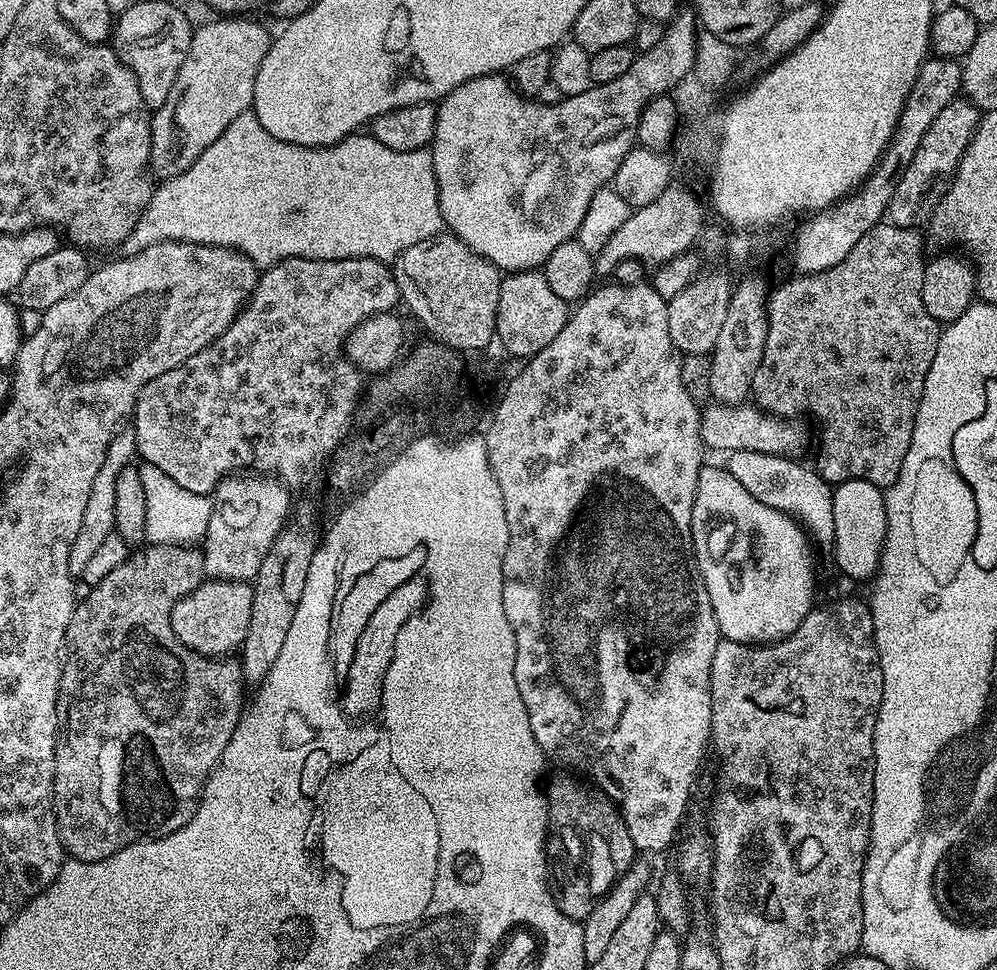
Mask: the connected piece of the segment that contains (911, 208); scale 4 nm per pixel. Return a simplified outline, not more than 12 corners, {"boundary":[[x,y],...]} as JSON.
{"boundary":[[957,98],[930,122],[886,212],[911,228],[936,179],[947,181],[980,125]]}

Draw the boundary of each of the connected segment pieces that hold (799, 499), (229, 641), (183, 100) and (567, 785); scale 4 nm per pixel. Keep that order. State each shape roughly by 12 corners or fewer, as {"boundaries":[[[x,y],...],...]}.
{"boundaries":[[[727,453],[762,506],[834,545],[834,488],[799,459]],[[208,578],[170,626],[200,656],[224,658],[250,626],[251,583]],[[216,18],[192,33],[150,168],[185,172],[249,111],[273,37]],[[575,775],[546,784],[558,910],[583,922],[638,850],[619,807]]]}

